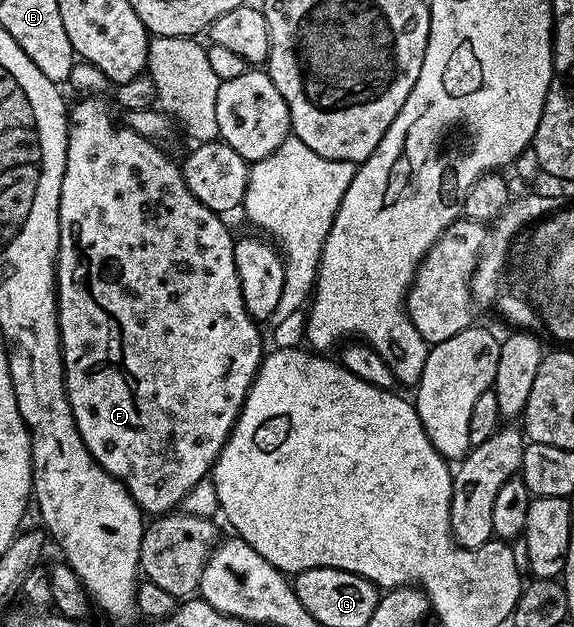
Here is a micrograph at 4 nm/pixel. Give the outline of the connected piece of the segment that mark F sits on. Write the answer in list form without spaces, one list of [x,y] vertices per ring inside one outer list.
[[[83,96],[78,100],[80,102],[76,106],[72,105],[69,110],[67,163],[65,164],[65,176],[61,180],[61,200],[59,201],[59,251],[55,261],[55,296],[59,299],[59,339],[63,345],[63,383],[67,386],[67,399],[71,405],[73,420],[81,432],[81,440],[85,440],[85,448],[89,448],[89,452],[95,457],[97,464],[101,464],[101,468],[105,468],[105,472],[109,472],[117,481],[123,483],[123,487],[131,493],[133,500],[139,505],[139,509],[143,511],[144,515],[162,516],[174,511],[182,503],[183,498],[195,488],[195,485],[210,475],[212,466],[219,459],[221,448],[226,444],[231,430],[235,427],[237,416],[245,404],[245,396],[253,384],[259,365],[263,362],[265,347],[263,347],[263,338],[259,335],[261,326],[260,323],[249,316],[249,312],[245,308],[245,300],[241,296],[241,282],[237,276],[237,264],[235,263],[236,239],[234,237],[231,238],[226,224],[223,223],[224,219],[216,214],[214,210],[205,208],[205,204],[201,204],[197,200],[197,196],[193,196],[193,192],[189,192],[189,188],[183,179],[180,163],[178,161],[174,162],[159,147],[162,145],[156,144],[152,139],[144,138],[127,125],[119,122],[118,124],[115,123],[115,118],[111,115],[110,108],[102,102],[104,100],[102,97]]]

